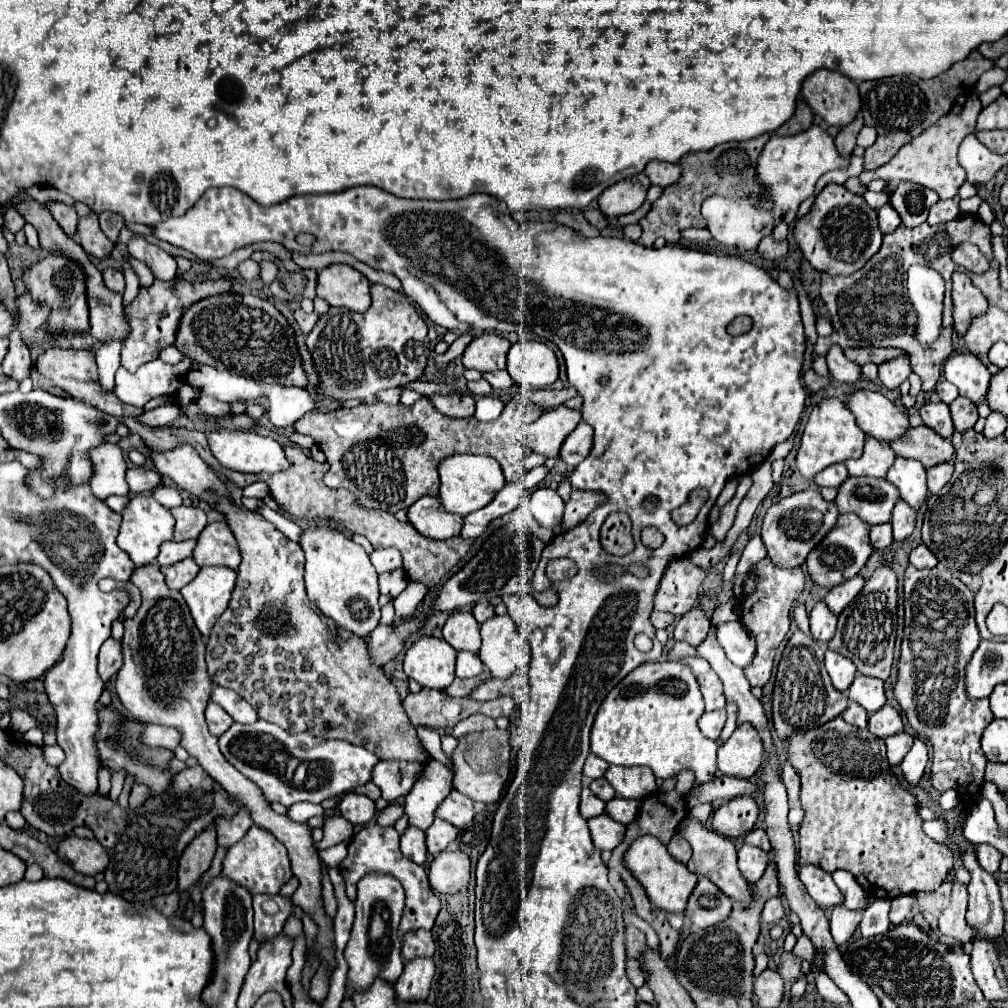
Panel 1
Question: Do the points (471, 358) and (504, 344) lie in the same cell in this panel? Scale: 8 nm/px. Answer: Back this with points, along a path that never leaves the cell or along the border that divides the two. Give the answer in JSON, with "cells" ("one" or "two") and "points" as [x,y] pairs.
{"cells":"one","points":[[474,360]]}

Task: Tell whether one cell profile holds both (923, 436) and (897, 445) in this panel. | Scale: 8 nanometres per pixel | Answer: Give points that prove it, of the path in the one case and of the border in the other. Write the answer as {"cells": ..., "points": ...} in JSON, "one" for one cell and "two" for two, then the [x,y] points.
{"cells":"one","points":[[914,449]]}

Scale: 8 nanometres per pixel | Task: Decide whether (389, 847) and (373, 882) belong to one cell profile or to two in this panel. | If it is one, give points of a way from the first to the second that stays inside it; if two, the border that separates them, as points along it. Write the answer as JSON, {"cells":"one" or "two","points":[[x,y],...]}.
{"cells":"two","points":[[354,902],[357,895],[358,881],[365,874],[371,872],[392,874],[400,881],[405,891],[405,907],[399,930],[401,935]]}

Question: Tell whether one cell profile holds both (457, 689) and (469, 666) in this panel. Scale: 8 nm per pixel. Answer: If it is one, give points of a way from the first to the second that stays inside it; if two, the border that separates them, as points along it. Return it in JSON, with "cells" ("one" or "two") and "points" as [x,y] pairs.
{"cells":"two","points":[[455,677],[474,678],[480,675],[480,673],[483,673],[483,670],[485,668]]}

